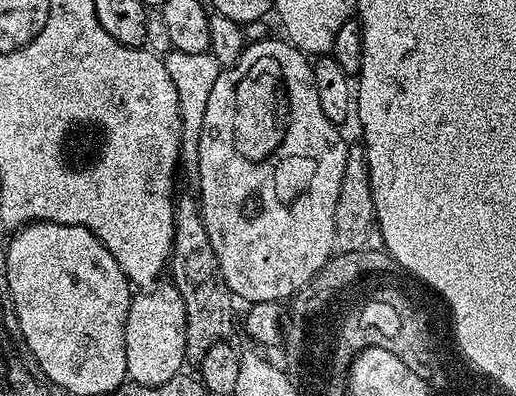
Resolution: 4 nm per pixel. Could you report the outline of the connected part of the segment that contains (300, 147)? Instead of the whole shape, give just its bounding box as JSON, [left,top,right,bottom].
[197,38,349,303]

